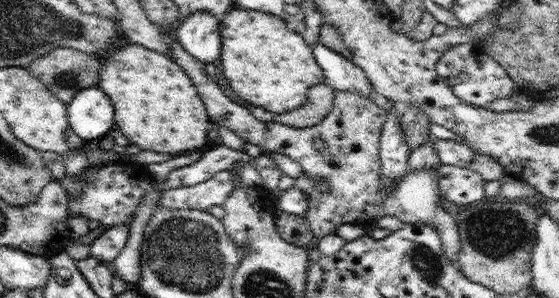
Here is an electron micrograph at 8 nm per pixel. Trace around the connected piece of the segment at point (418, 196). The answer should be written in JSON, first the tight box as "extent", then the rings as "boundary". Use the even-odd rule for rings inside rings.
{"extent":[171,39,461,267],"boundary":[[[171,39],[171,57],[172,59],[190,75],[190,79],[194,81],[196,89],[198,89],[198,95],[204,105],[206,105],[206,111],[210,115],[210,119],[214,121],[215,125],[222,127],[228,127],[231,131],[234,131],[242,140],[254,145],[258,145],[268,149],[268,152],[277,152],[283,155],[288,155],[290,159],[294,159],[300,163],[302,169],[302,176],[295,181],[296,188],[307,197],[307,210],[305,218],[311,228],[313,237],[319,241],[322,237],[331,235],[337,230],[340,225],[343,224],[363,224],[365,221],[371,219],[379,219],[385,215],[391,215],[397,217],[402,223],[410,223],[413,225],[424,224],[430,225],[436,229],[438,237],[440,237],[445,256],[458,267],[457,255],[461,250],[460,237],[458,233],[458,225],[456,223],[456,216],[452,216],[449,212],[446,212],[440,204],[441,193],[439,185],[437,184],[438,173],[437,170],[422,170],[408,171],[408,174],[391,189],[383,189],[381,185],[382,178],[382,163],[380,162],[379,155],[379,140],[381,130],[386,119],[386,112],[383,108],[380,108],[372,99],[364,98],[364,96],[358,96],[356,93],[350,93],[346,91],[336,90],[334,92],[334,105],[330,113],[324,117],[324,120],[318,125],[308,127],[305,129],[296,129],[296,127],[288,127],[288,125],[282,125],[282,123],[269,122],[266,124],[262,122],[246,107],[230,101],[222,89],[218,87],[218,83],[214,79],[210,79],[206,75],[205,63],[192,57],[186,53],[186,50],[177,39]],[[314,139],[322,139],[327,148],[321,153],[314,147]],[[320,182],[324,182],[327,185],[325,191],[319,191],[317,185]]]}

